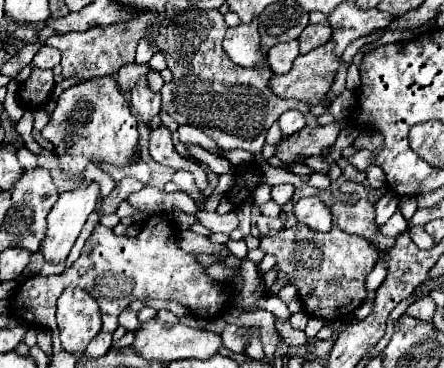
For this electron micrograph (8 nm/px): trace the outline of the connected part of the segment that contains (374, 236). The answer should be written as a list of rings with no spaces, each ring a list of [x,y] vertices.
[[[325,190],[321,194],[321,200],[331,206],[335,224],[341,230],[345,230],[349,234],[359,234],[365,240],[369,240],[371,244],[379,246],[381,250],[395,244],[395,238],[387,238],[379,232],[379,226],[375,222],[375,208],[367,198],[361,198],[355,206],[349,206],[349,204],[341,204],[341,202],[333,200],[329,190]]]

